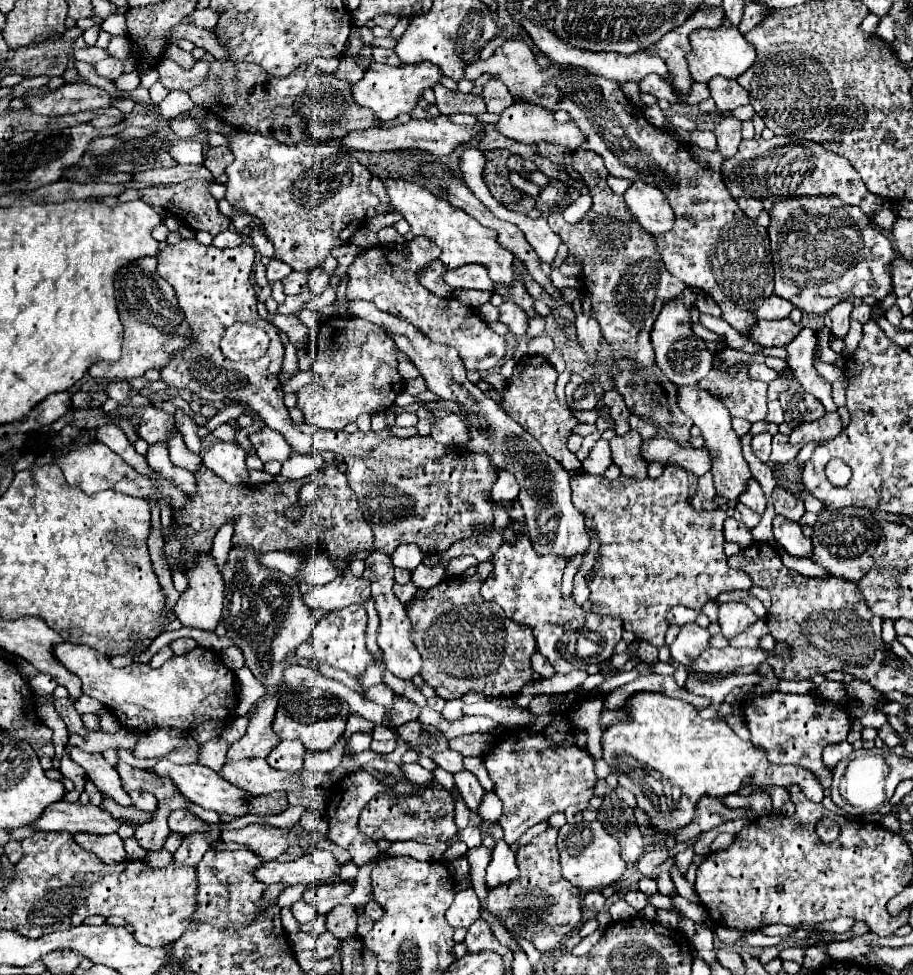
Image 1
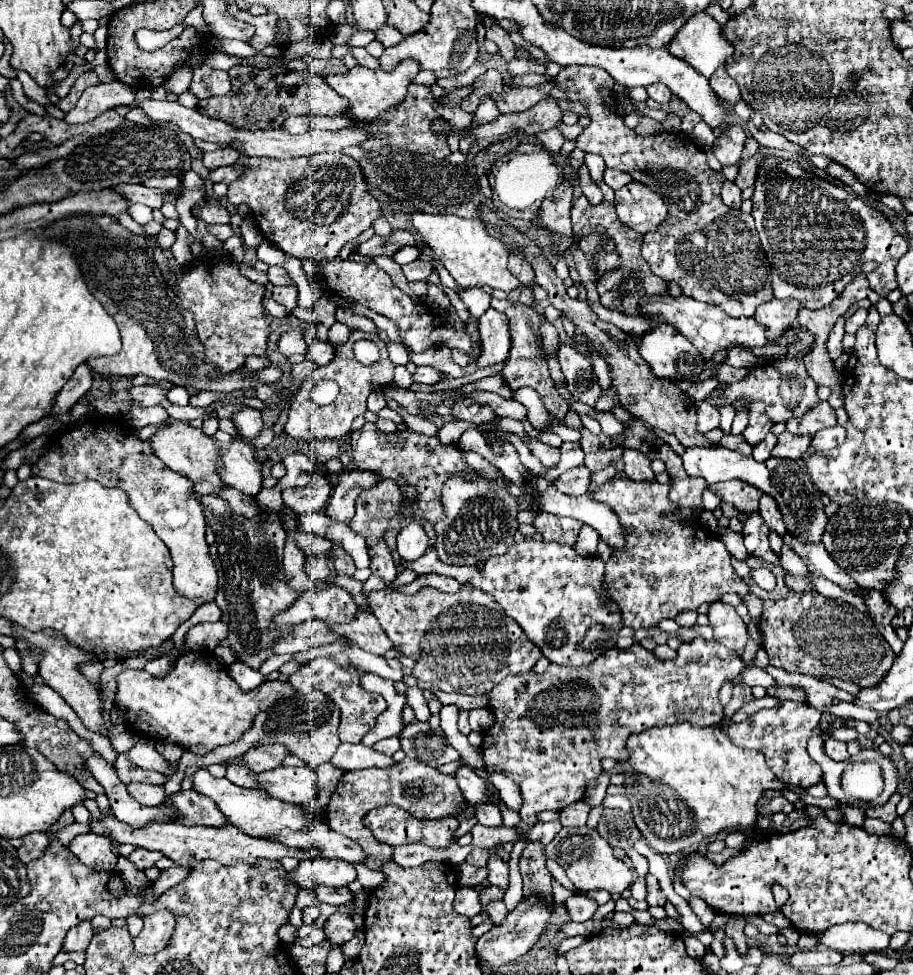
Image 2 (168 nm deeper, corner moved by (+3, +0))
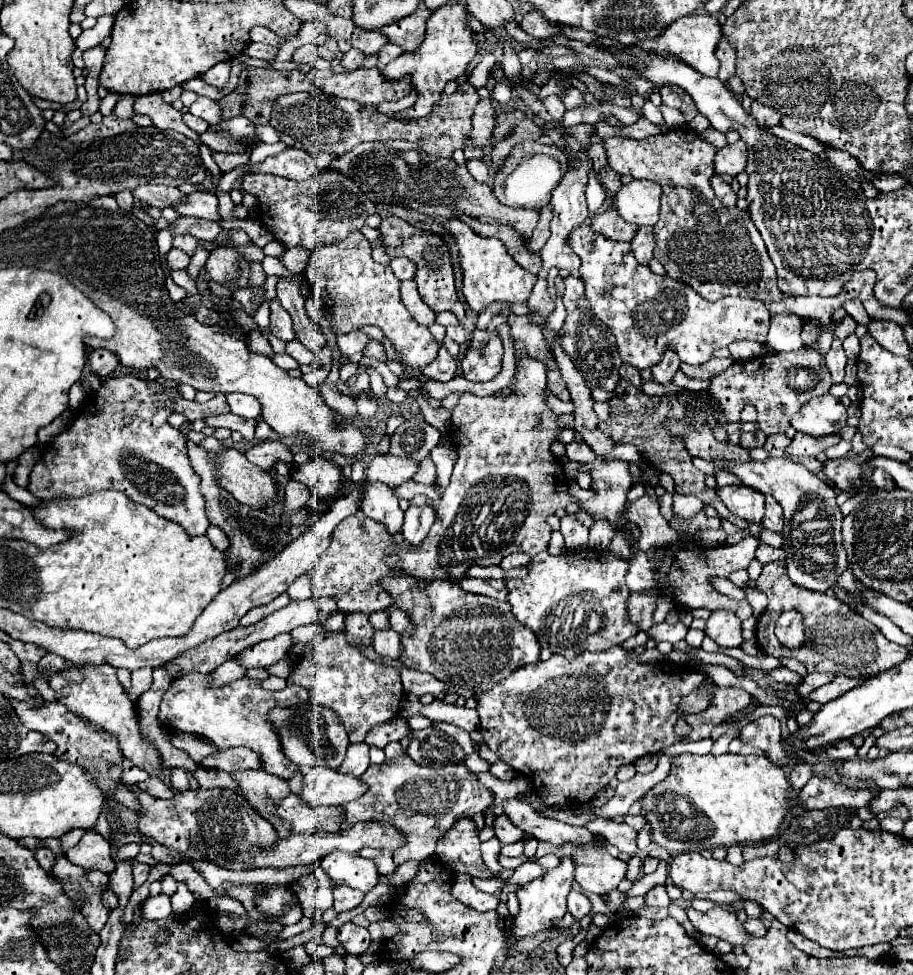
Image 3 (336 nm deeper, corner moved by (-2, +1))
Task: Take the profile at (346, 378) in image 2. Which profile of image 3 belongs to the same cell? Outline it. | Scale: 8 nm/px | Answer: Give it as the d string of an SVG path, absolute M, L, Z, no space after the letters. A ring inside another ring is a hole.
M369 342L369 346L365 346L365 350L363 350L363 356L369 356L369 358L381 360L381 362L387 362L385 348L383 348L383 344L379 344L379 342Z

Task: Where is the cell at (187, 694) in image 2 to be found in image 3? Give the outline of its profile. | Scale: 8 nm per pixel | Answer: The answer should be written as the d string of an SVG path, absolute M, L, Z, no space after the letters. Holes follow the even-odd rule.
M187 674L175 678L171 682L171 688L165 692L159 710L159 722L169 732L185 732L205 738L215 744L217 750L231 746L247 746L261 754L263 770L289 780L299 768L283 754L277 732L267 722L267 712L277 706L297 706L305 700L309 700L309 690L301 686L287 686L285 690L271 692L261 686L261 680L247 676L225 686L215 686L211 674Z

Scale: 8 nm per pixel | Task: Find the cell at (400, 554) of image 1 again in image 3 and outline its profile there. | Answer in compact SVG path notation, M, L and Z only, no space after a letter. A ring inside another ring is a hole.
M431 504L409 506L409 510L405 512L405 524L401 530L405 542L413 548L419 548L421 542L427 538L433 522L435 522L435 510Z

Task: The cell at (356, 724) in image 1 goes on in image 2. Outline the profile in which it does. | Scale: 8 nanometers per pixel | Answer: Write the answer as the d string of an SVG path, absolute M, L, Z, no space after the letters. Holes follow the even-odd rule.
M340 743L336 755L332 757L332 763L344 771L352 769L368 769L368 767L390 767L394 763L392 757L380 755L378 751L364 747L362 743L352 745L352 743Z

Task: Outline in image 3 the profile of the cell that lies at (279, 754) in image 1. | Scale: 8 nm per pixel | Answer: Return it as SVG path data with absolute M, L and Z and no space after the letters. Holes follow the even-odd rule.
M227 748L207 756L201 766L225 772L235 772L241 768L261 768L261 756L249 748Z

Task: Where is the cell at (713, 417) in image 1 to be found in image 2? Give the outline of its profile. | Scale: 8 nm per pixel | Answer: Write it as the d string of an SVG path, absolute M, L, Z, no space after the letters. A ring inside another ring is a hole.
M728 481L728 483L718 483L712 485L710 491L720 497L720 501L734 505L740 513L754 513L758 511L758 501L760 501L760 491L756 491L756 487L748 487L748 483L740 483L740 481Z

